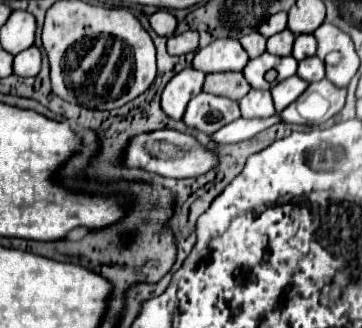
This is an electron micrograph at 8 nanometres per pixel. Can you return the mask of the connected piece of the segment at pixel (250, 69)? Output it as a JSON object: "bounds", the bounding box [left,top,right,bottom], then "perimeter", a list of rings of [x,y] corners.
{"bounds":[243,53,297,89],"perimeter":[[[263,53],[261,57],[251,59],[243,69],[243,75],[253,89],[271,89],[295,73],[297,61],[293,57],[277,57],[271,53]]]}

